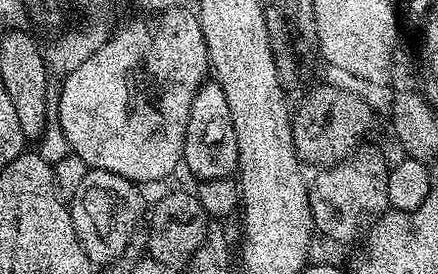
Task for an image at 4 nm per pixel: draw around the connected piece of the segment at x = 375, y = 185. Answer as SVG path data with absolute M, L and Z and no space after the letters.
M364 145L343 163L335 163L333 167L321 170L316 180L311 180L308 189L310 201L310 213L317 232L320 231L328 239L336 243L352 243L356 238L363 236L371 228L372 224L389 210L388 205L388 172L389 160L384 160L384 155L376 147Z

